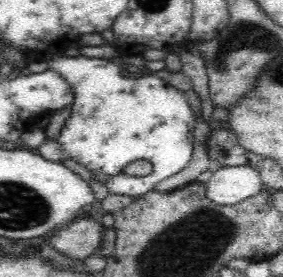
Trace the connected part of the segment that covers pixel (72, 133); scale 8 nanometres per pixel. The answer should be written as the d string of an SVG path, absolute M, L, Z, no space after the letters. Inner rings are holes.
M58 56L51 58L50 70L60 74L73 91L73 103L69 117L60 131L56 141L47 139L38 147L37 154L46 161L62 164L71 159L86 167L90 172L106 175L110 178L107 184L109 193L114 195L132 195L138 197L154 190L154 187L179 173L188 166L193 155L195 137L195 118L188 106L183 91L168 84L165 80L152 73L133 79L124 69L106 58L86 56ZM136 160L148 160L154 166L152 173L145 177L131 177L122 173L130 163Z

